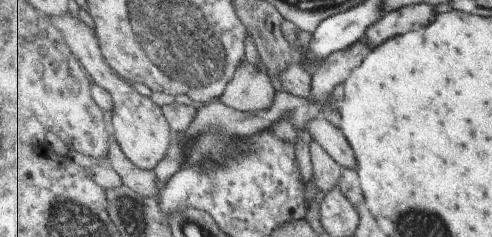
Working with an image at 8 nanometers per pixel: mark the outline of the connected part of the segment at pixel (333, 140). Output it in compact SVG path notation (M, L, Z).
M319 115L319 118L315 118L307 124L306 129L312 136L310 141L321 144L343 168L358 170L359 164L357 164L357 156L355 156L353 146L349 144L347 136L343 136L343 132L333 122L329 122Z

